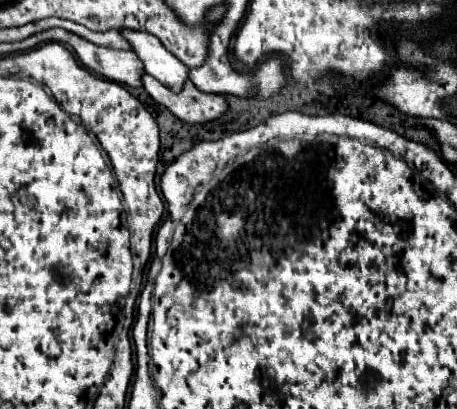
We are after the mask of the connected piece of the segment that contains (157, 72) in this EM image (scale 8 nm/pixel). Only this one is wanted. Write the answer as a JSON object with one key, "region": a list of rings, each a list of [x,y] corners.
{"region":[[[128,29],[122,31],[122,35],[130,41],[132,49],[142,59],[146,73],[156,77],[174,93],[184,87],[184,81],[188,79],[188,67],[180,59],[176,59],[168,49],[164,49],[164,45],[160,45],[156,37],[152,37],[150,33],[136,33]]]}

